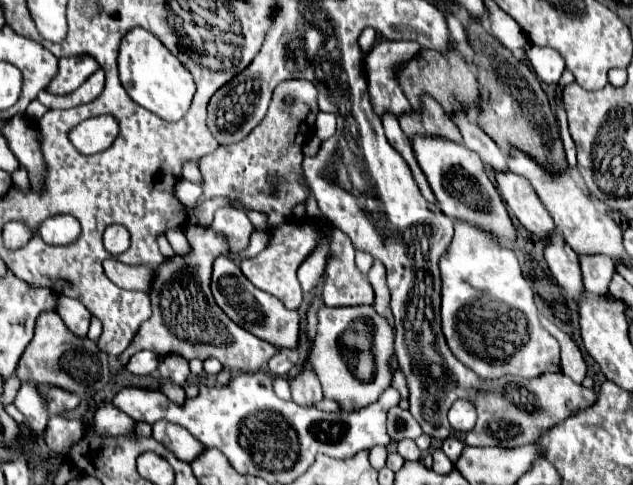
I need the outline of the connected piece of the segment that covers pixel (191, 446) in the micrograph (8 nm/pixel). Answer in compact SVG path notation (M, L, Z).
M158 421L152 425L152 429L152 437L174 451L174 455L184 463L192 463L200 453L206 451L206 447L198 443L198 439L194 439L184 427L178 427L170 421Z

